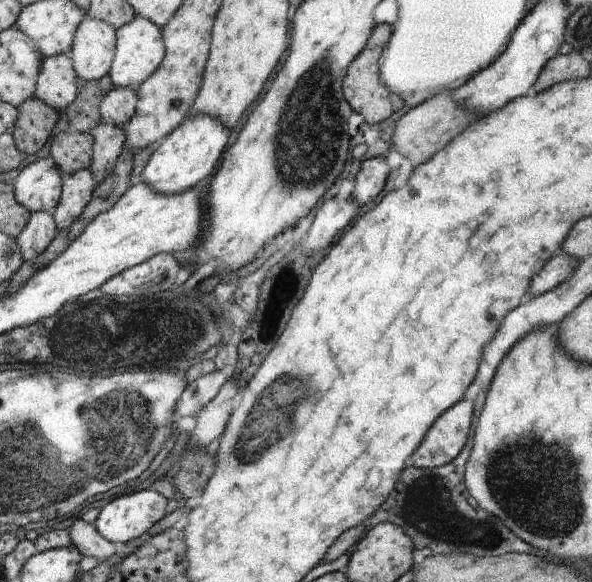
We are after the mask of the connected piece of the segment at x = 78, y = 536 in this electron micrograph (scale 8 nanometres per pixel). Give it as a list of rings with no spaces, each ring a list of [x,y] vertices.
[[[82,518],[74,521],[68,534],[83,557],[92,556],[100,561],[102,558],[114,556],[120,548],[119,545],[102,538],[93,523],[87,523]]]

